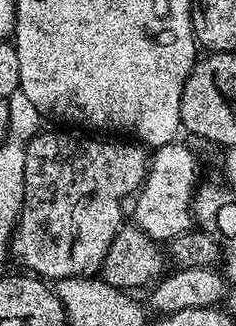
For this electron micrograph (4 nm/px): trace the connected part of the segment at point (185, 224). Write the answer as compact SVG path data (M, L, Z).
M190 146L183 153L175 153L171 165L167 165L166 159L159 161L153 175L148 176L144 188L136 196L132 219L134 226L156 241L170 241L189 231L193 225L191 206L200 180L198 177L199 165Z

